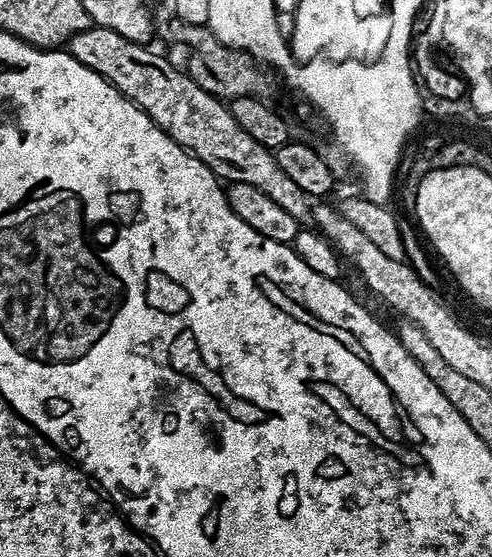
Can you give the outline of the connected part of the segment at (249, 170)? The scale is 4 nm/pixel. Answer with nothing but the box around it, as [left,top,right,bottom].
[66,27,312,225]

